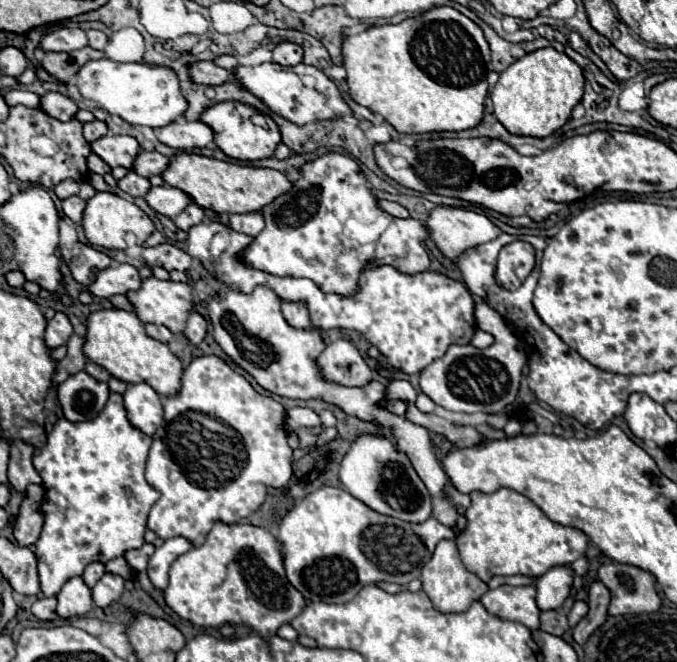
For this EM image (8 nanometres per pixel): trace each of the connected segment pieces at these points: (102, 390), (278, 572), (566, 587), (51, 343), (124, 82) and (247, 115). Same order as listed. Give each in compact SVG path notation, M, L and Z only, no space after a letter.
M86 371L70 375L58 385L58 397L64 417L70 421L88 421L100 413L108 401L110 389L106 383L96 381Z
M216 521L210 535L206 537L206 541L200 545L200 547L192 547L188 553L184 553L182 557L178 557L170 569L170 583L168 587L164 589L164 597L166 597L166 603L182 617L182 619L188 619L192 621L194 625L198 627L222 627L222 625L244 625L248 629L252 629L254 633L258 633L262 639L270 639L276 635L276 631L284 625L284 623L290 623L298 613L302 613L304 609L304 597L298 589L294 589L290 585L290 581L286 579L286 571L284 571L284 557L282 557L282 545L280 541L266 529L266 527L256 527L256 525L242 525L242 523L234 523L234 525L226 525L222 521Z
M570 565L550 567L536 579L536 603L540 611L560 609L572 589L574 571Z
M56 313L54 319L48 321L44 331L44 343L46 347L54 349L60 345L66 345L66 341L72 337L72 323L64 313Z
M112 59L88 61L76 73L76 87L84 99L92 99L100 109L120 115L130 125L166 127L188 109L176 73L168 67L152 67L148 63L116 63Z
M236 101L212 105L202 113L202 121L214 131L216 145L228 155L238 161L256 161L266 159L274 155L276 145L280 143L280 131L278 125L272 121L270 115L262 115L256 109L250 109L248 105L238 105Z

